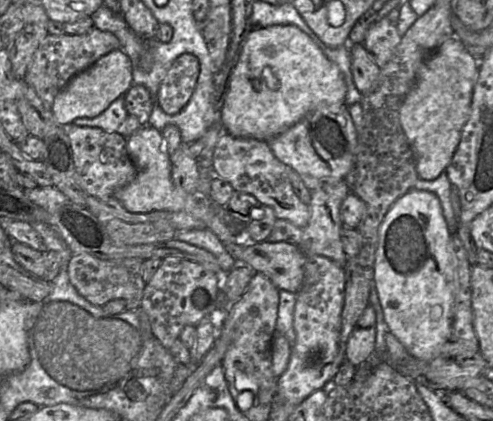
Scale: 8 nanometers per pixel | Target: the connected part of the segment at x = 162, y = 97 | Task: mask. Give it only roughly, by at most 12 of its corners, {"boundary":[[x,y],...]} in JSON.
{"boundary":[[178,57],[153,99],[166,114],[189,102],[200,73],[198,58]]}

